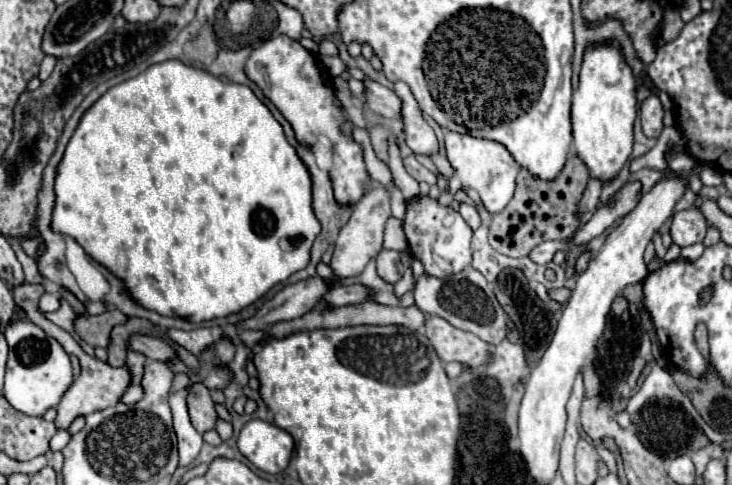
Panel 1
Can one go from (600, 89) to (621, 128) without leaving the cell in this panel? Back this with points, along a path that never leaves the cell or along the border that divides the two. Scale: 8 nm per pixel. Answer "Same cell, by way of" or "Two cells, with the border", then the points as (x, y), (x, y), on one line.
Same cell, by way of (619, 128)

